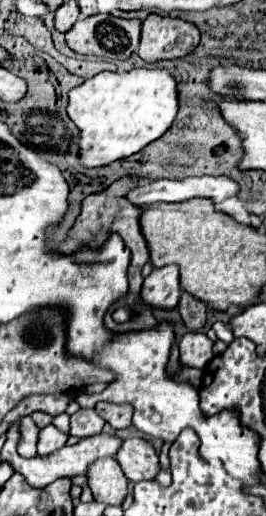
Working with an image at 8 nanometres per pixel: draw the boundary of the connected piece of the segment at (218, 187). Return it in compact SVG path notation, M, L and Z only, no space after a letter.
M202 175L202 177L186 177L180 181L172 179L156 179L150 183L140 183L134 191L128 193L130 201L136 205L152 205L152 203L174 203L188 201L194 197L208 197L216 203L236 197L240 193L240 185L230 175Z

